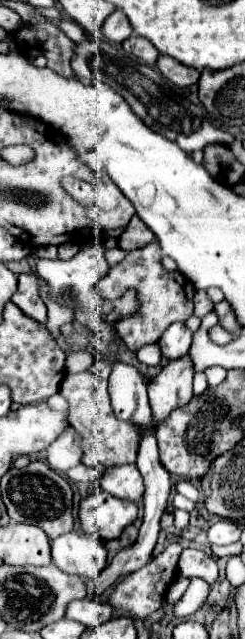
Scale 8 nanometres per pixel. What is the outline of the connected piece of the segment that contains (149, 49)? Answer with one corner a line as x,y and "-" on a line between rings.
131,35
129,39
123,41
123,49
139,59
143,59
147,65
155,65
157,57
159,57
159,51
155,49
155,45
139,35

